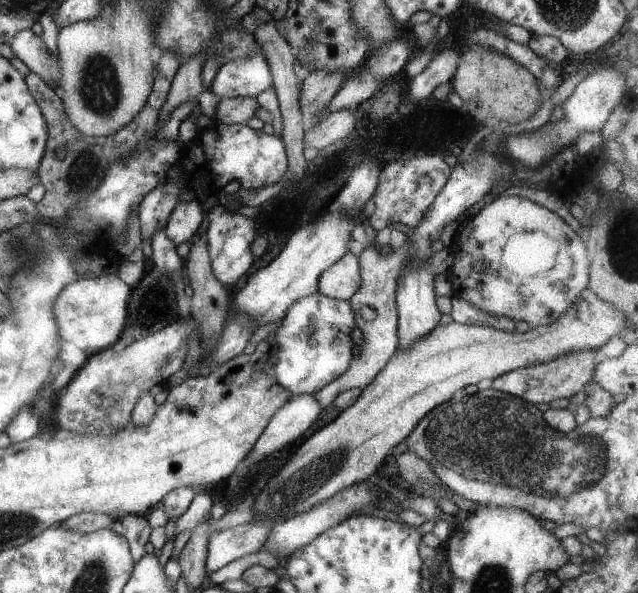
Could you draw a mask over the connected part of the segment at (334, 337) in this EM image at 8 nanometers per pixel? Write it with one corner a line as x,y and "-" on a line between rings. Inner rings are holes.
317,292
296,300
280,320
276,330
278,336
278,353
276,368
273,369
276,381
287,389
291,395
309,395
324,387
347,370
356,346
349,333
356,326
349,301
332,299

